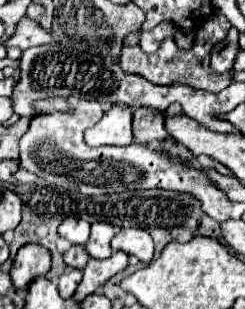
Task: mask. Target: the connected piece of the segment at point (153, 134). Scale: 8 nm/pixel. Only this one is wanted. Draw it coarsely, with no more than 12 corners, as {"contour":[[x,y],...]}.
{"contour":[[161,110],[133,112],[133,134],[141,144],[165,140]]}

